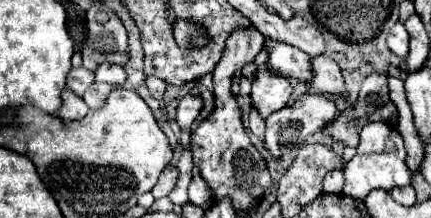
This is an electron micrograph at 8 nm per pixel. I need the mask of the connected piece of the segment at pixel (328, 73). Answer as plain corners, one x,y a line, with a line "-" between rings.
313,57
311,69
313,69
313,77
311,77
311,81
305,81
305,85
309,85
311,89
317,89
321,93
331,93
331,95
343,95
345,93
341,69
333,59

